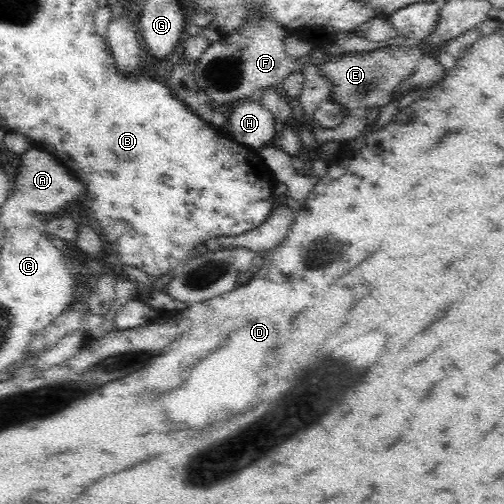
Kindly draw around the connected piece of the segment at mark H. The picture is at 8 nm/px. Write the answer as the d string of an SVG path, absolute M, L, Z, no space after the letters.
M255 97L240 99L226 108L228 135L239 144L260 150L279 135L275 116Z

